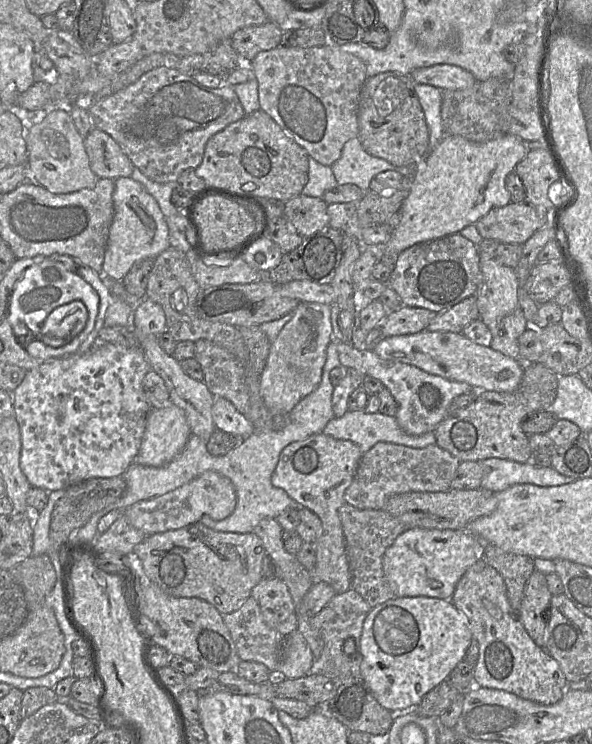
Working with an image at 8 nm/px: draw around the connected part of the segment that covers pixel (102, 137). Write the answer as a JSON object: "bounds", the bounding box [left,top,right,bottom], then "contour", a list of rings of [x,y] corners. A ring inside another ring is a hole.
{"bounds":[84,127,135,178],"contour":[[[94,127],[84,138],[84,146],[90,167],[98,178],[131,177],[135,166],[104,131]]]}

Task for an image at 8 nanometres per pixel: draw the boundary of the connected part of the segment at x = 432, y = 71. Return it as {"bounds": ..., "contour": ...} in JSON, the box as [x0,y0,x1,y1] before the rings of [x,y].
{"bounds":[410,64,477,90],"contour":[[[451,64],[420,67],[413,70],[410,76],[415,84],[427,84],[440,90],[468,89],[477,82],[472,73]]]}

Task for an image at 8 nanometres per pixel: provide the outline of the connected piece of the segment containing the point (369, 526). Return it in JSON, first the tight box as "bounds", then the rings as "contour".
{"bounds":[339,504,407,608],"contour":[[[348,504],[339,509],[339,517],[345,537],[351,588],[359,593],[371,608],[396,598],[385,578],[383,556],[407,527],[384,510],[362,510]]]}

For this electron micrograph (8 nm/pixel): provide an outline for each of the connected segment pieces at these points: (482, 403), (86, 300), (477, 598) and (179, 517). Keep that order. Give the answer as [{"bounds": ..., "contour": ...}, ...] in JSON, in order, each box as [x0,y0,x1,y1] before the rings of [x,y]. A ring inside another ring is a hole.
[{"bounds":[433,363,558,463],"contour":[[[524,363],[518,388],[513,392],[476,391],[476,398],[467,407],[450,413],[433,430],[436,445],[464,461],[500,458],[526,463],[534,455],[529,436],[522,430],[521,421],[529,413],[546,410],[557,393],[558,376],[541,363]]]},{"bounds":[9,258,99,359],"contour":[[[48,258],[34,264],[24,271],[14,284],[10,305],[9,322],[15,336],[27,352],[40,359],[58,359],[75,355],[89,333],[94,329],[99,311],[99,296],[94,288],[82,276],[66,268],[63,263]],[[74,300],[84,303],[88,311],[88,320],[83,330],[68,344],[51,347],[39,340],[39,332],[48,315],[56,308]]]},{"bounds":[451,559,569,705],"contour":[[[479,559],[459,580],[451,602],[467,617],[479,644],[474,687],[504,690],[542,705],[562,699],[569,683],[559,663],[530,637],[511,607],[504,579],[496,569]]]},{"bounds":[123,471,236,536],"contour":[[[206,471],[173,491],[129,506],[123,514],[130,525],[149,536],[200,522],[203,516],[222,520],[232,514],[236,504],[236,490],[231,480],[217,472]]]}]

